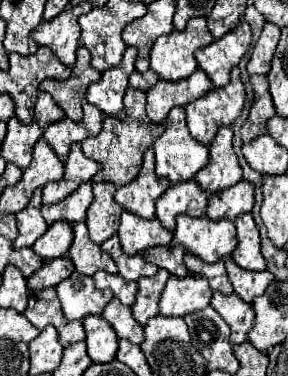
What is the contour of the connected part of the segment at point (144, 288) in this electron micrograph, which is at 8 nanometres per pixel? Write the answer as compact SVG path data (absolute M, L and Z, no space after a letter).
M158 269L158 273L154 277L138 279L138 293L136 293L136 303L132 305L132 313L140 325L146 325L148 319L158 315L158 297L160 297L168 277L170 277L170 273L166 269Z

